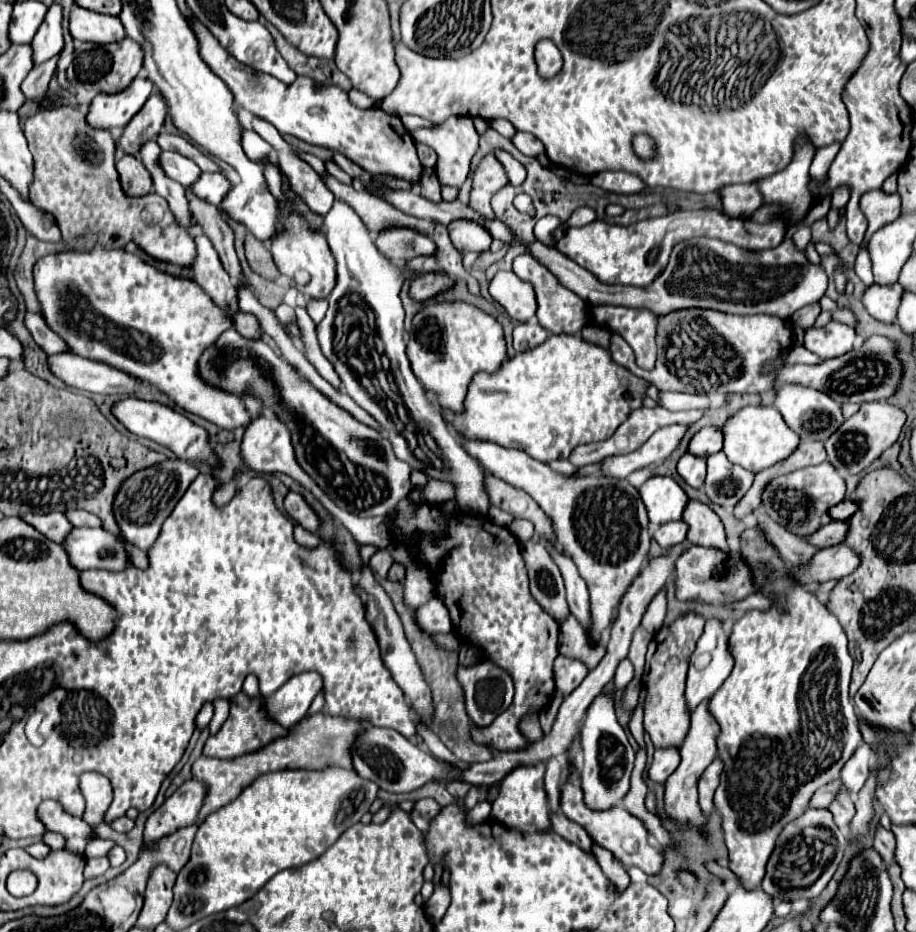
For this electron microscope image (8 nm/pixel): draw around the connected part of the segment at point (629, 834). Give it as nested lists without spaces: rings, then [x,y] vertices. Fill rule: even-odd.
[[[570,768],[566,772],[566,782],[564,782],[564,788],[562,788],[562,802],[560,802],[560,810],[566,818],[572,818],[572,822],[580,822],[580,826],[584,826],[584,830],[588,830],[588,836],[598,844],[598,846],[604,846],[606,850],[612,850],[612,854],[616,854],[616,860],[624,866],[624,870],[636,866],[640,868],[644,874],[648,876],[656,876],[660,870],[662,870],[662,864],[664,864],[664,854],[654,848],[650,842],[648,842],[648,830],[644,826],[644,822],[636,816],[632,816],[630,812],[626,812],[624,808],[616,806],[612,810],[606,810],[606,812],[594,812],[594,810],[588,810],[584,806],[584,800],[582,800],[582,788],[580,784],[576,784],[576,780],[580,778],[578,770]]]

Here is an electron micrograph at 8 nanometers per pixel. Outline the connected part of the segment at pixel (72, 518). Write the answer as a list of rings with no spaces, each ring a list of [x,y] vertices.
[[[66,510],[64,516],[66,516],[68,522],[72,522],[72,526],[76,526],[76,528],[82,528],[82,526],[90,526],[90,528],[100,526],[100,518],[94,516],[94,514],[90,514],[90,512],[86,512],[86,510]]]

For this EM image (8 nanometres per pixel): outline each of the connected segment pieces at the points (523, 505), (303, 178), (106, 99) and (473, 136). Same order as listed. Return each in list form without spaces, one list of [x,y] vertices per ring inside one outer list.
[[[492,474],[486,476],[486,490],[488,490],[492,506],[498,506],[498,508],[510,512],[514,518],[530,520],[534,524],[538,536],[554,540],[554,532],[552,532],[548,516],[540,510],[538,504],[534,504],[532,498],[528,498],[528,494],[524,490],[508,486],[504,480],[498,480]]]
[[[254,118],[252,120],[254,130],[274,146],[274,150],[280,156],[280,170],[284,172],[284,176],[290,182],[290,188],[304,200],[304,204],[318,216],[324,216],[334,202],[334,194],[324,186],[324,182],[320,180],[320,176],[314,172],[312,166],[308,166],[306,162],[302,162],[296,154],[294,148],[288,146],[282,136],[278,134],[276,128],[268,126],[262,122],[262,118]]]
[[[140,74],[132,86],[128,86],[128,90],[122,90],[118,94],[98,94],[88,106],[86,120],[94,128],[120,130],[132,120],[136,112],[140,112],[152,90],[154,86],[148,82],[148,76]]]
[[[452,116],[448,118],[444,124],[436,126],[436,128],[420,128],[414,132],[414,138],[428,144],[436,154],[436,172],[438,172],[438,180],[442,186],[456,186],[460,188],[464,184],[464,180],[468,178],[470,172],[470,162],[472,156],[478,150],[478,134],[474,130],[474,124],[470,118],[466,116]]]

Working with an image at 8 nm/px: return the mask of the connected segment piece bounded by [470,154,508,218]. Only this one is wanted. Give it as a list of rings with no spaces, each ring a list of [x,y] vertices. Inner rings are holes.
[[[488,154],[480,162],[480,166],[474,174],[474,184],[472,184],[472,192],[470,192],[470,206],[476,212],[480,212],[482,216],[492,218],[494,212],[490,208],[490,198],[506,184],[508,184],[508,177],[504,166],[496,160],[494,154]]]

